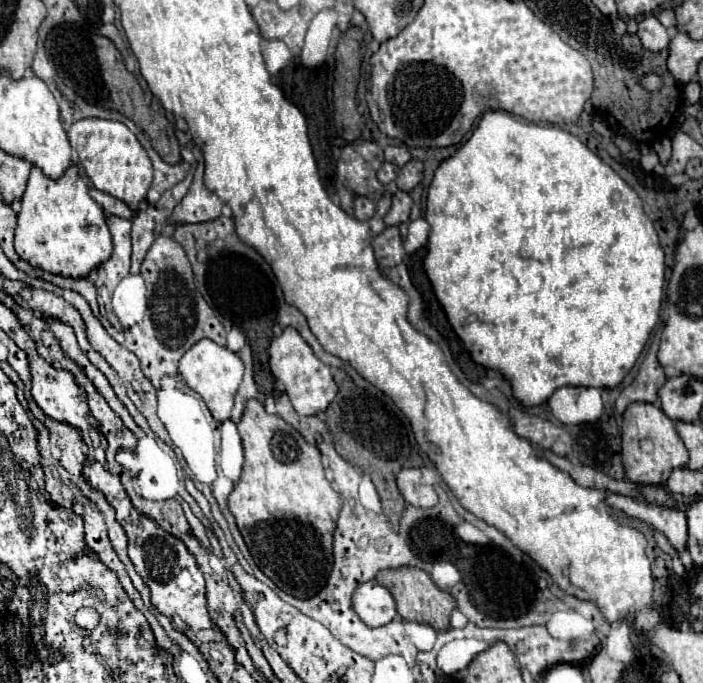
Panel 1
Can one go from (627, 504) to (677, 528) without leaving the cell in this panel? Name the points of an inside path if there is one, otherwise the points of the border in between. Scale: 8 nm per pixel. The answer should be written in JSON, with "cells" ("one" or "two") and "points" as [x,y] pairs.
{"cells":"one","points":[[668,528]]}

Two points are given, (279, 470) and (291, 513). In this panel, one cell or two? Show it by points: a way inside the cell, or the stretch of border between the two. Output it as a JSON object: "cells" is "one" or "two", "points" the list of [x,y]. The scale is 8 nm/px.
{"cells":"one","points":[[290,513]]}

